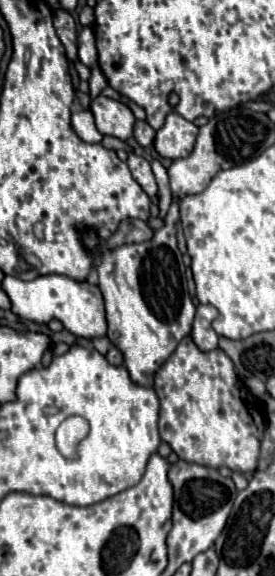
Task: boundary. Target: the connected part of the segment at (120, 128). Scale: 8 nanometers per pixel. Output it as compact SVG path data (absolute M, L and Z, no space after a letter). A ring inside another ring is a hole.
M99 95L91 101L91 113L95 117L97 129L103 135L111 135L121 141L127 141L133 135L135 117L127 105Z

